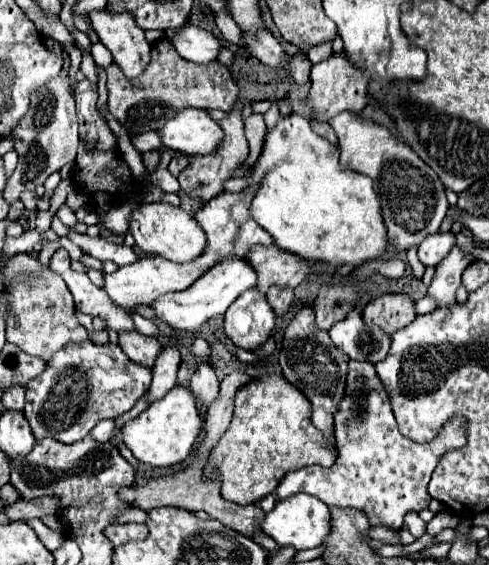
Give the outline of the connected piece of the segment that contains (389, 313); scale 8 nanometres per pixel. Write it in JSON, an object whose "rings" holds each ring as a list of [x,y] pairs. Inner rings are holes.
{"rings":[[[388,293],[374,297],[362,311],[364,321],[378,325],[384,333],[392,335],[394,331],[410,325],[416,319],[414,299],[406,293]]]}

